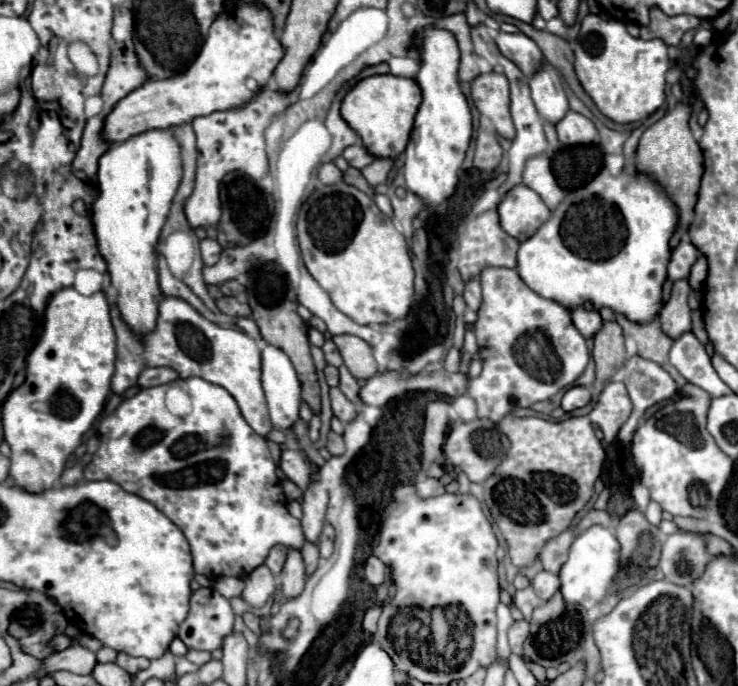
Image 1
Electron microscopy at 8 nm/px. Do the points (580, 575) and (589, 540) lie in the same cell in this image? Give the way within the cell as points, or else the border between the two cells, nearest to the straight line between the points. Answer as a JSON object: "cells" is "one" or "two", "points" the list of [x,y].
{"cells":"one","points":[[584,557]]}

